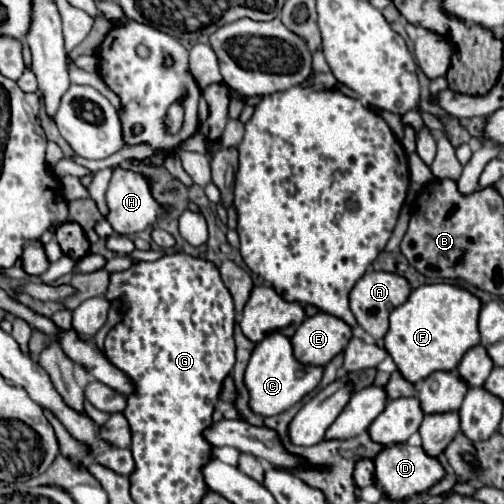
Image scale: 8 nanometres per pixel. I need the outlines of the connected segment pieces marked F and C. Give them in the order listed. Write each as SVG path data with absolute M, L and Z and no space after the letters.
M424 284L412 290L410 298L392 310L384 348L394 358L402 376L418 382L438 370L456 370L468 348L480 344L478 314L482 302L472 292L454 284Z
M280 332L268 334L262 342L256 344L252 358L248 362L248 370L244 382L250 390L250 406L262 416L274 416L288 410L292 404L300 402L308 392L312 392L324 374L322 366L306 366L296 360L294 348L288 336Z

